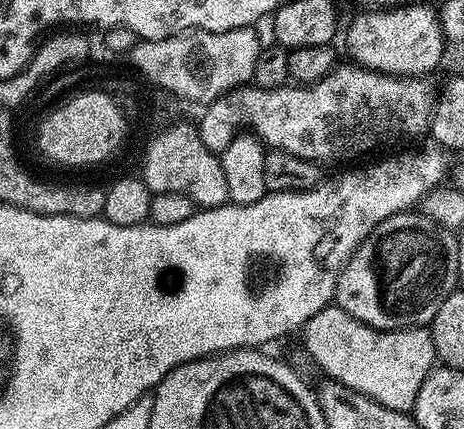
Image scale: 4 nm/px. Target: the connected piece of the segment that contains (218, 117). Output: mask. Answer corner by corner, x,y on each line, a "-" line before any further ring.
357,64
349,65
335,66
328,76
324,76
318,82
287,84
271,90
261,90
259,86
245,84
221,95
201,111
202,119
197,119
196,122
200,140
204,140
204,148
221,156
231,140
239,132
247,130
257,134
258,139
271,150
292,152
292,156
300,156
304,160
312,160
319,164
327,164
326,162
354,164
365,159
362,158
365,154
377,155
379,152
390,152
395,148
417,143
414,141
429,131
436,97
436,86
433,86
430,80
425,77
397,78
391,74
365,70

